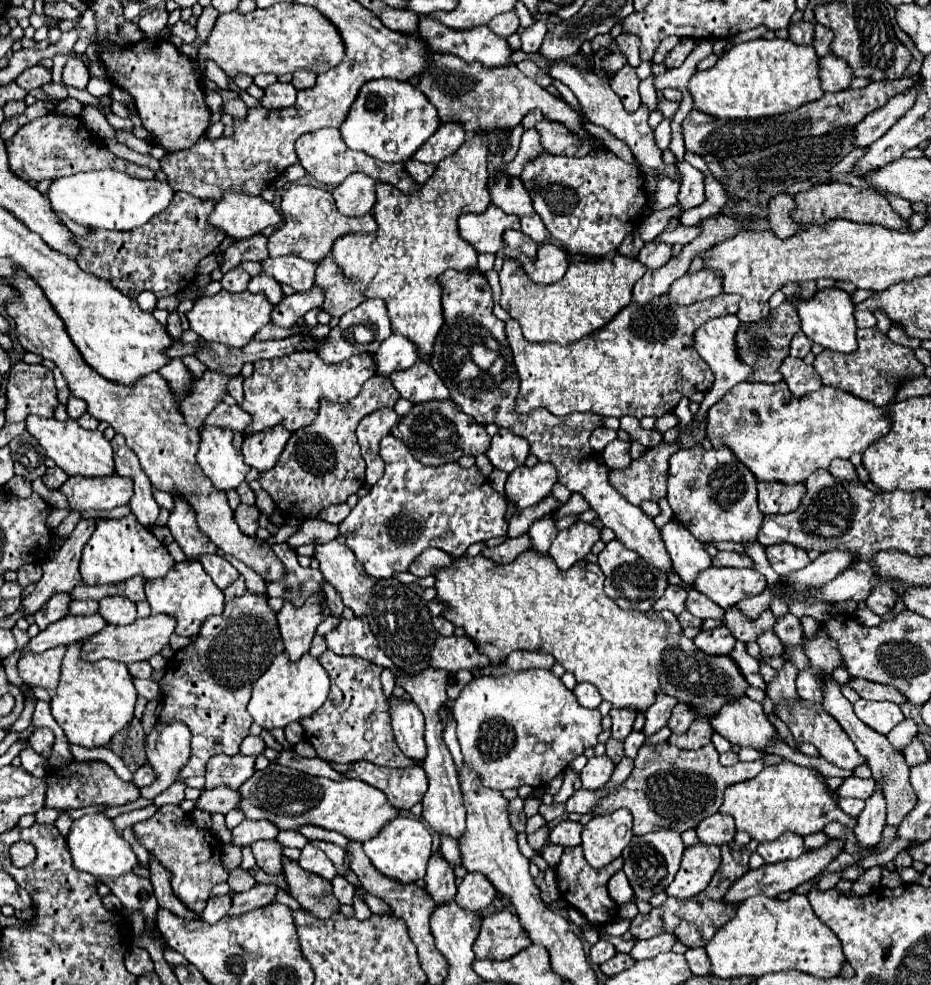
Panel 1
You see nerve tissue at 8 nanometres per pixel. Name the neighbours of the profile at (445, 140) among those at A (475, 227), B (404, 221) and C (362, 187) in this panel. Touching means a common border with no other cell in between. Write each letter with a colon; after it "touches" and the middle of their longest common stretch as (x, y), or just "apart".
A: apart
B: touches (452, 154)
C: apart

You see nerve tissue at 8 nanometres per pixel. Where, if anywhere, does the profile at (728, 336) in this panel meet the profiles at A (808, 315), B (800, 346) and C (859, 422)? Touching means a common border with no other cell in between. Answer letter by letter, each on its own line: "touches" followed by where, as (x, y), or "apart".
A: apart
B: apart
C: touches (724, 395)

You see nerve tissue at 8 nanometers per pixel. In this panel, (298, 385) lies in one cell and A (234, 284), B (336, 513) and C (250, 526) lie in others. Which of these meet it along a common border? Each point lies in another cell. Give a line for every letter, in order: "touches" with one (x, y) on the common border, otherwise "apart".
A: apart
B: apart
C: apart

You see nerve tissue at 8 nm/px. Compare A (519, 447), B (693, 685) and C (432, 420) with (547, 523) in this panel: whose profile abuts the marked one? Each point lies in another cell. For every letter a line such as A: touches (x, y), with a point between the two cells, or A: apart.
A: apart
B: touches (538, 552)
C: apart

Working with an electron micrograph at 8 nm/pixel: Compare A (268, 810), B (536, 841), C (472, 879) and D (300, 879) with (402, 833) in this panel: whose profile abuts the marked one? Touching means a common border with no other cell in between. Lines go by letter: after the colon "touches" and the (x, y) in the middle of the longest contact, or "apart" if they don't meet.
A: touches (382, 829)
B: apart
C: apart
D: apart

